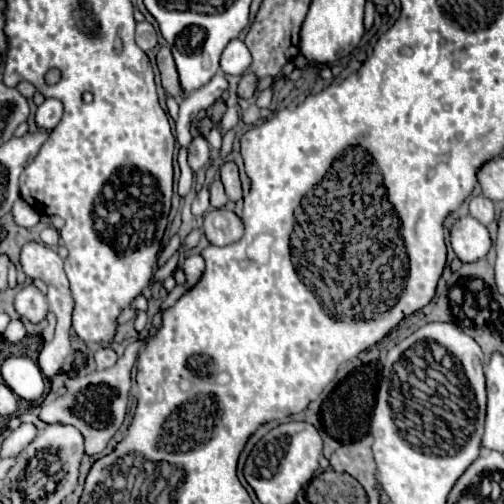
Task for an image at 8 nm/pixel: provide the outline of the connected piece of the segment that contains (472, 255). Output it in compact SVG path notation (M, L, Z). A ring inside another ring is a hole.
M463 216L451 228L451 246L461 262L477 262L491 248L489 230L473 216Z

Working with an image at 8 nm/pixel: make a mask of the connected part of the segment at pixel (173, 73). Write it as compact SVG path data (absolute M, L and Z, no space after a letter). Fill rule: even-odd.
M167 46L159 50L159 54L157 54L157 66L159 66L159 72L161 72L161 82L163 82L165 92L171 94L171 96L175 96L177 100L181 100L183 92L181 92L181 86L179 86L177 68L175 68L171 50Z

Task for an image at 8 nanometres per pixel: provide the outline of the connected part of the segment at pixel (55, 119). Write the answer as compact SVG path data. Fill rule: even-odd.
M47 98L47 100L37 108L35 120L37 120L37 126L39 126L39 128L53 130L53 128L59 124L61 116L63 116L61 100L57 100L57 98Z

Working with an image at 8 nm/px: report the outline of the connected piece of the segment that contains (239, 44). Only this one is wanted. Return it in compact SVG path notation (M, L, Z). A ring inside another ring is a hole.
M235 38L227 44L221 54L221 70L229 76L241 76L251 64L251 52L243 44L243 40Z

